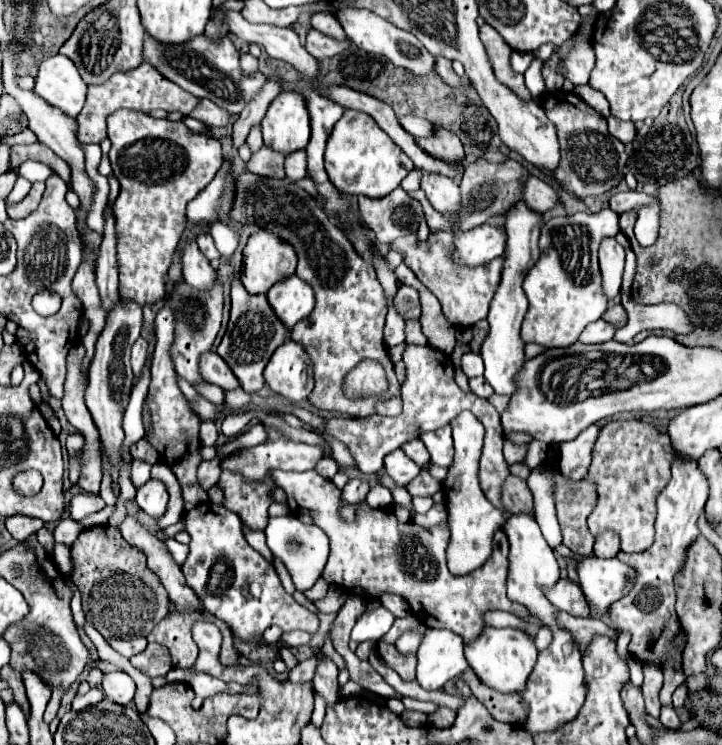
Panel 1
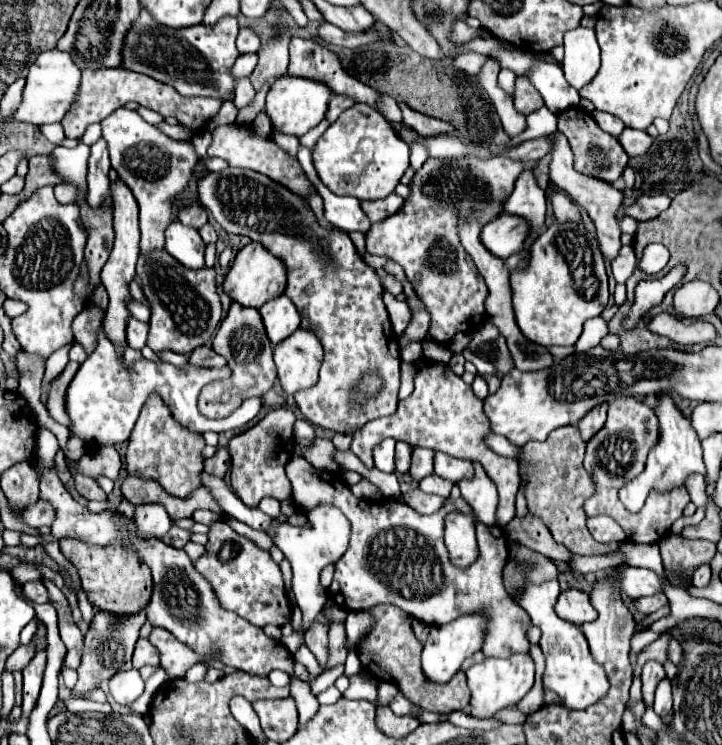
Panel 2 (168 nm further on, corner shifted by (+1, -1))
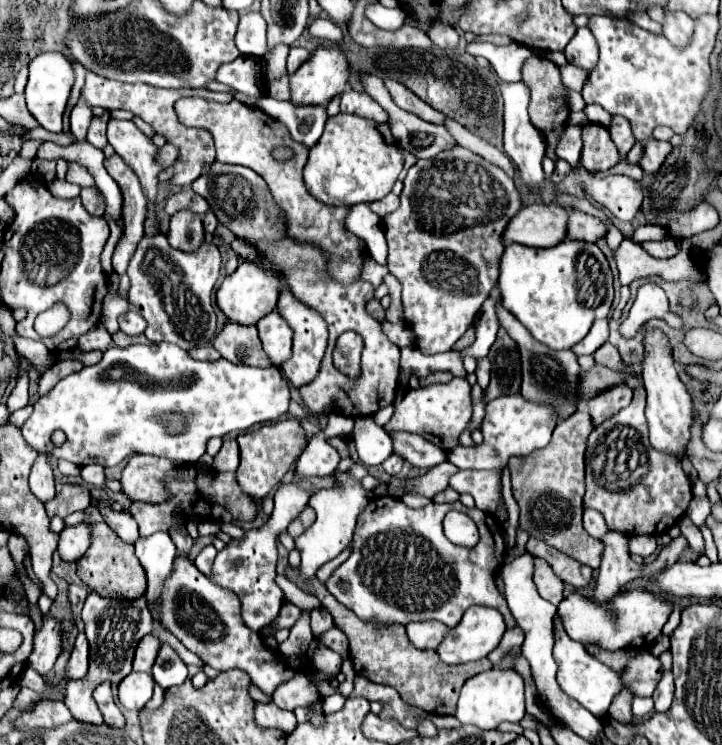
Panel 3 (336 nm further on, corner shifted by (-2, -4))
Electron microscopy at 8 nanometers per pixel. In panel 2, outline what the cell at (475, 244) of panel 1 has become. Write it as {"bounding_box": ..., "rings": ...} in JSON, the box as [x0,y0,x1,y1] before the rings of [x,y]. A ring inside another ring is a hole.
{"bounding_box":[481,213,531,259],"rings":[[[501,213],[497,219],[493,219],[481,229],[481,239],[493,255],[507,259],[509,255],[515,255],[523,249],[523,243],[527,241],[529,233],[531,227],[525,219]]]}

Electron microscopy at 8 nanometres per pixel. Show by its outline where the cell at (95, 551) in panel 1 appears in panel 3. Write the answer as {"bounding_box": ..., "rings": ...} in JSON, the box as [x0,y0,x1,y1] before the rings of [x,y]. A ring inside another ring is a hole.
{"bounding_box":[76,522,148,598],"rings":[[[106,522],[92,524],[92,546],[76,564],[78,578],[104,598],[140,598],[144,596],[144,586],[148,586],[144,582],[144,568],[134,556],[134,544],[120,540]]]}

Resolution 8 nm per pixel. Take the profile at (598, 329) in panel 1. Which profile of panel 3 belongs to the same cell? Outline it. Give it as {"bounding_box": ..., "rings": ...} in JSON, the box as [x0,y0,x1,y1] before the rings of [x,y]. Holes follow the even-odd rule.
{"bounding_box":[572,320,608,354],"rings":[[[600,320],[592,324],[592,330],[588,332],[588,338],[584,338],[584,342],[578,342],[572,352],[574,354],[594,354],[596,348],[600,348],[604,342],[608,340],[608,320]]]}

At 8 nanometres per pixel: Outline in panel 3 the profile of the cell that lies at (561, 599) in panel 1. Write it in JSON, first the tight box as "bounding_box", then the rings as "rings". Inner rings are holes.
{"bounding_box":[558,588,672,650],"rings":[[[638,588],[638,590],[623,590],[614,598],[607,608],[596,606],[590,598],[580,592],[568,594],[558,604],[558,614],[564,622],[564,630],[572,640],[582,644],[598,642],[604,650],[620,650],[628,648],[646,648],[654,644],[654,640],[662,634],[662,626],[666,624],[672,606],[656,598],[654,594]]]}

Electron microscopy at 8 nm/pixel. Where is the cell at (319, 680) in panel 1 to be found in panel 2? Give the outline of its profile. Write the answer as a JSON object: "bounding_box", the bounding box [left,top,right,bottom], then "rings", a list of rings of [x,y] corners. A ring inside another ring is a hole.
{"bounding_box":[305,621,329,667],"rings":[[[315,621],[309,627],[309,631],[305,633],[305,645],[317,657],[317,661],[319,661],[321,667],[327,661],[327,631],[329,631],[329,625],[323,625],[323,623],[317,623]]]}

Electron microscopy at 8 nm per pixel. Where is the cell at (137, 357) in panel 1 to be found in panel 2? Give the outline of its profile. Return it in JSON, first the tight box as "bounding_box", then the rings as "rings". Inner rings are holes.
{"bounding_box":[127,317,149,349],"rings":[[[131,317],[127,321],[127,343],[133,347],[133,349],[143,349],[145,347],[145,341],[147,341],[147,331],[149,331],[149,325],[143,323],[143,321],[137,321],[135,317]]]}

